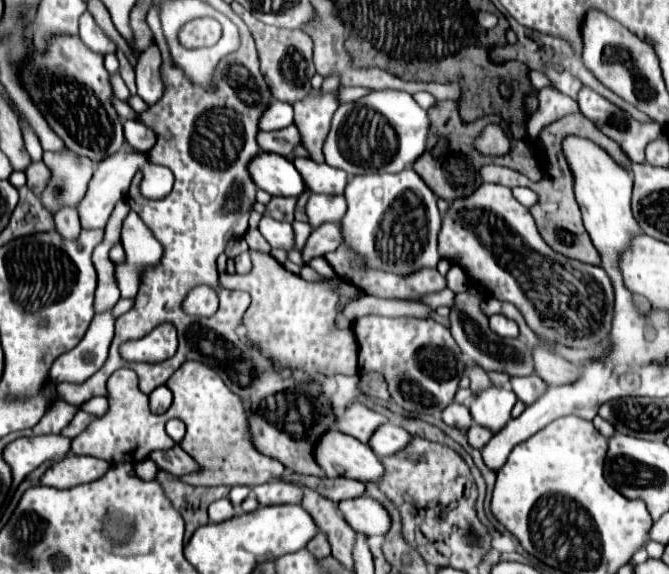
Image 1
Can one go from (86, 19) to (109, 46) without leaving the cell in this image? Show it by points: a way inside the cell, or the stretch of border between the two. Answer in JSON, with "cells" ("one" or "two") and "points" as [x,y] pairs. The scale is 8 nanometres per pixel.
{"cells":"one","points":[[91,37]]}

